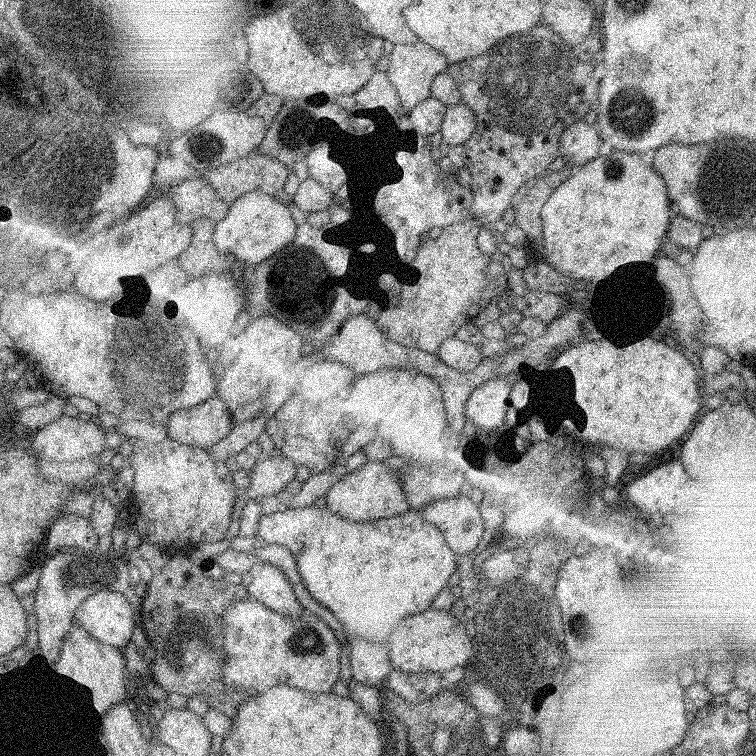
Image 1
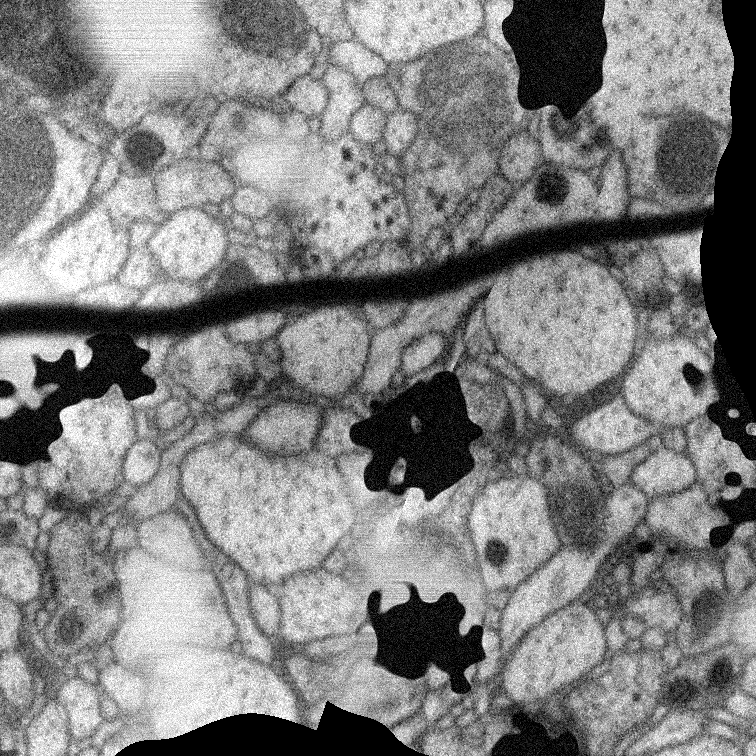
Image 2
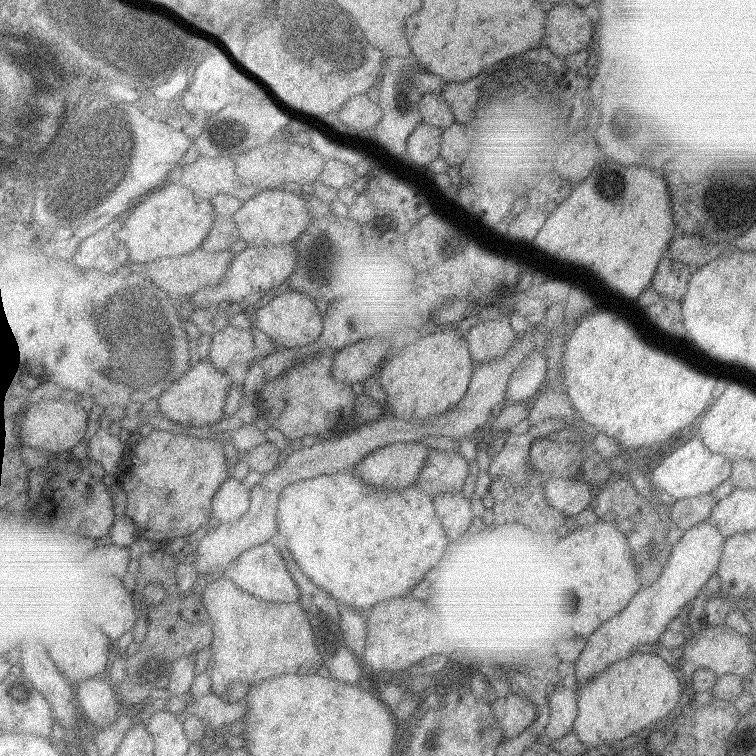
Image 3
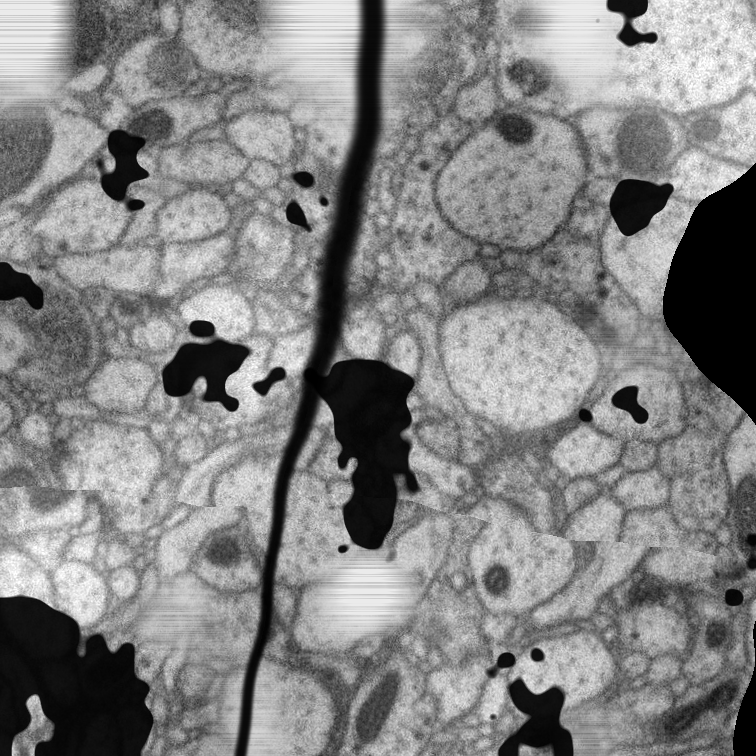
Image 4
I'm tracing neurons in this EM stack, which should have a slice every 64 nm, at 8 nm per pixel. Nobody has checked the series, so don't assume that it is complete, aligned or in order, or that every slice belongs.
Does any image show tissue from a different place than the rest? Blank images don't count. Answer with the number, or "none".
none

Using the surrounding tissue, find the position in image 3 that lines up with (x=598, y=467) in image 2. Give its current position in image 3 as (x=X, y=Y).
(x=674, y=514)

